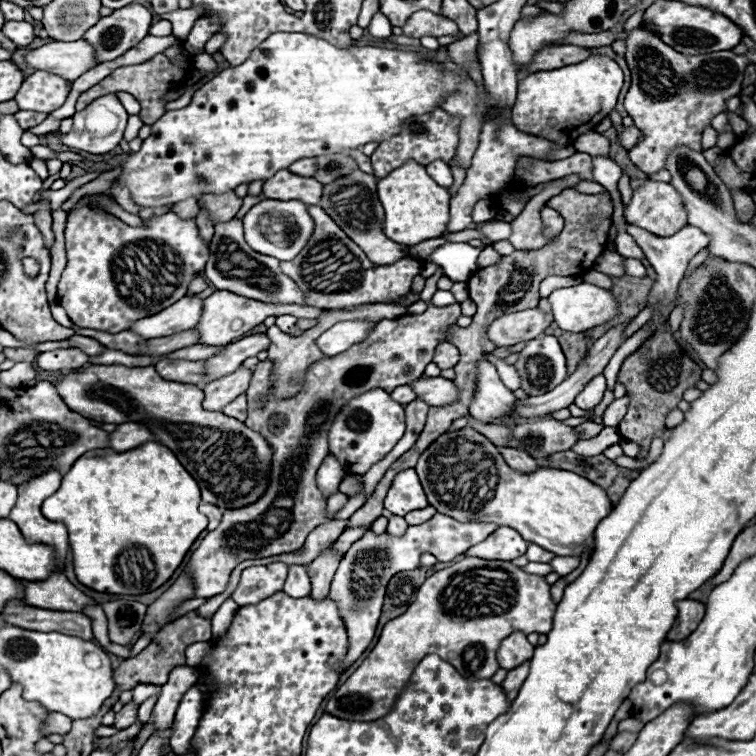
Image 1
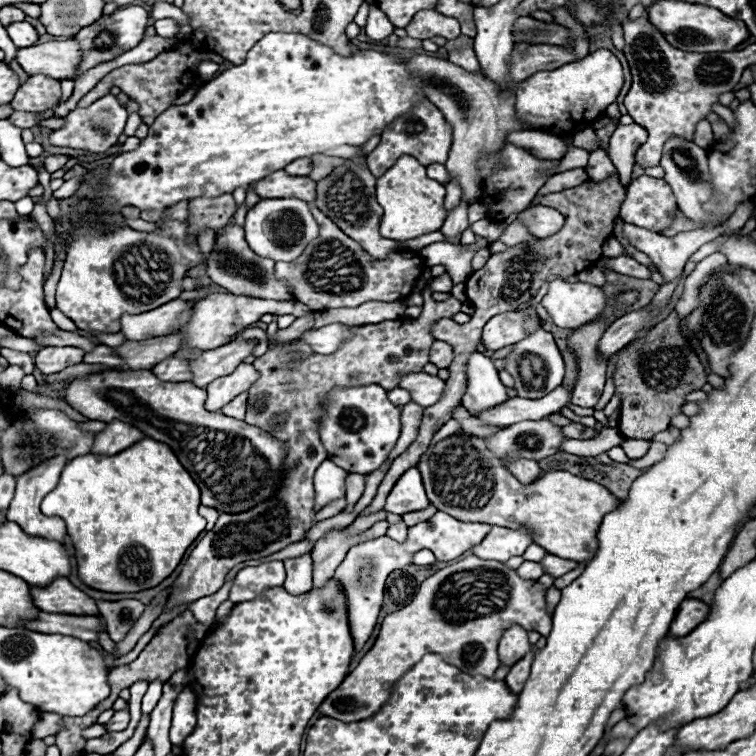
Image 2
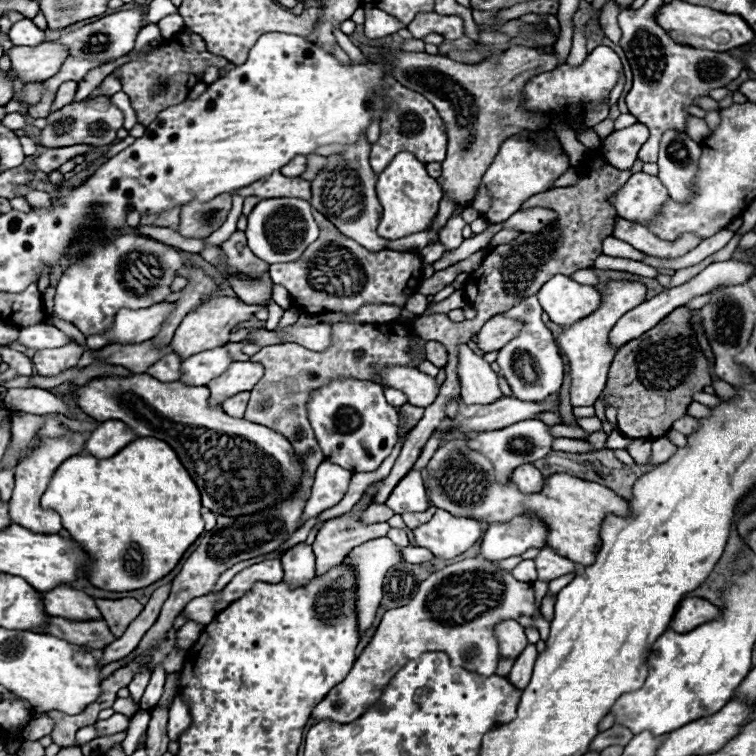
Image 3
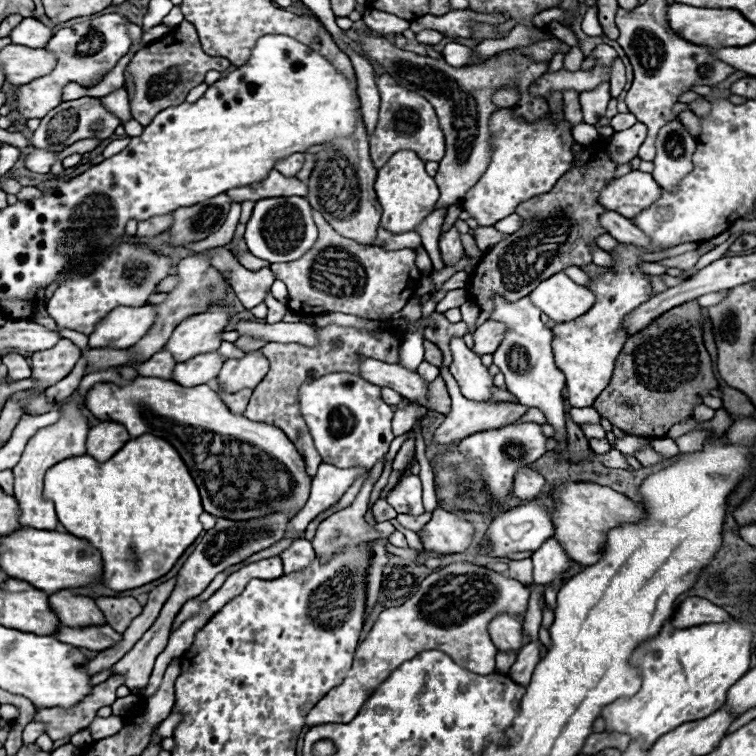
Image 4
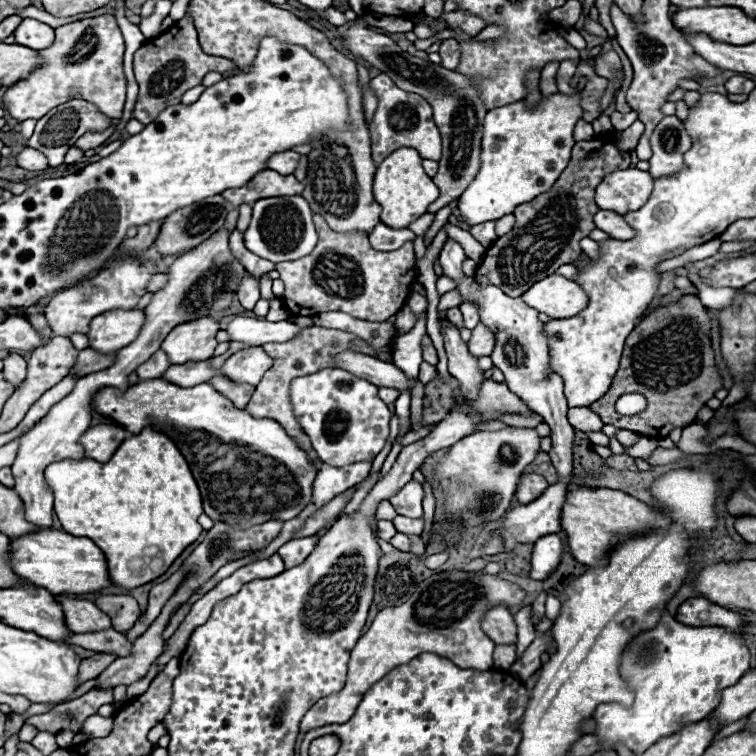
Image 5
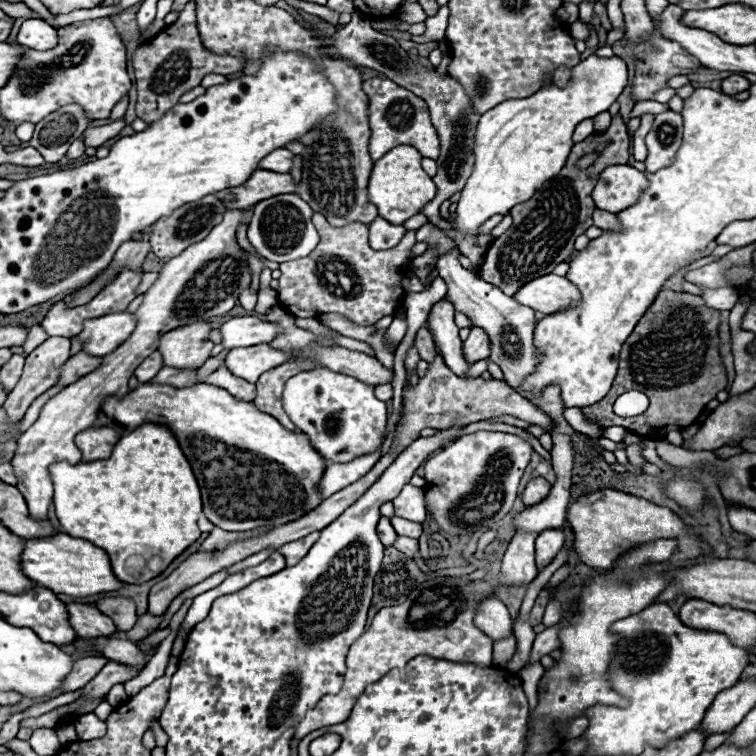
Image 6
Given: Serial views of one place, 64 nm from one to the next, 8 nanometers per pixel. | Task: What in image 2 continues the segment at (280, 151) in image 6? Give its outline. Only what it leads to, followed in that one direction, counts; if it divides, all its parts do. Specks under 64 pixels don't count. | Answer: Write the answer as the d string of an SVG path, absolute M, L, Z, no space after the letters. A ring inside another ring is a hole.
M298 158L298 160L294 160L292 164L288 164L284 168L284 172L288 172L290 176L308 176L310 170L312 170L310 158Z

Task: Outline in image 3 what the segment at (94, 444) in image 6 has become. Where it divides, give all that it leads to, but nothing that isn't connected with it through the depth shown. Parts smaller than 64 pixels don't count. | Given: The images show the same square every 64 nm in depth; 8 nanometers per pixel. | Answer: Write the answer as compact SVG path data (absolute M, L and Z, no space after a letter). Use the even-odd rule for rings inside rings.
M108 420L98 424L96 430L92 430L90 438L86 440L86 452L96 458L110 458L116 452L120 452L124 446L128 446L138 436L120 420Z

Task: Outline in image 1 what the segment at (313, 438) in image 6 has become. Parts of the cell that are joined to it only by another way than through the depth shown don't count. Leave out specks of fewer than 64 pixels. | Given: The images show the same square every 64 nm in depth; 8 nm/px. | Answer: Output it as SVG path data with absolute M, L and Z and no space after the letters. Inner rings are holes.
M374 388L352 396L352 400L338 410L328 430L328 448L346 470L352 470L352 474L366 474L392 450L396 440L400 440L404 426L404 406L394 402L382 388Z

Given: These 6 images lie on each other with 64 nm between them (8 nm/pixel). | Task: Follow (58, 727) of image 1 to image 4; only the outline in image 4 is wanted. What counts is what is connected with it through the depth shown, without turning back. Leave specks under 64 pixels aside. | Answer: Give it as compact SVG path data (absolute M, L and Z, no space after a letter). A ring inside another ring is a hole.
M30 722L26 728L24 728L24 732L22 732L22 740L24 740L24 744L32 744L40 734L44 734L46 730L44 730L44 724L40 724L40 722Z

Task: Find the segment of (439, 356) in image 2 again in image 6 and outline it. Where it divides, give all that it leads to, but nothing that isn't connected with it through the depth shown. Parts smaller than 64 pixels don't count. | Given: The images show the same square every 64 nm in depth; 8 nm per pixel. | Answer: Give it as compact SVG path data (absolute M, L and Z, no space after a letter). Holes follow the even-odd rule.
M422 326L422 328L418 330L416 340L414 340L414 346L416 346L420 358L426 360L426 362L430 362L430 360L434 358L434 354L436 354L436 346L434 346L432 334L430 334L430 330L428 330L426 326Z

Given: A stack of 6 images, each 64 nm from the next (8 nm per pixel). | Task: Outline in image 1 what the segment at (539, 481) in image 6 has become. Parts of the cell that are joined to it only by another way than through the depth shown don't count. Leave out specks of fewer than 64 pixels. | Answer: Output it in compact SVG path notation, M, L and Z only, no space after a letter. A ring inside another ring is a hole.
M500 448L500 454L504 456L506 464L520 472L520 474L530 474L530 472L536 472L538 470L538 464L534 458L530 458L526 452L522 450L516 450L516 448Z

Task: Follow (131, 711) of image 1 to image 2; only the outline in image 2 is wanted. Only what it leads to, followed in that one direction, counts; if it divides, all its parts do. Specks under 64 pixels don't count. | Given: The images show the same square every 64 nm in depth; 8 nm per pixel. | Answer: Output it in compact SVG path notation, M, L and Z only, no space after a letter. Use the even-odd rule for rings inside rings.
M120 710L120 712L116 712L116 714L110 718L108 724L104 724L104 728L106 728L108 732L120 732L120 730L124 730L124 728L128 726L128 722L130 722L128 710Z

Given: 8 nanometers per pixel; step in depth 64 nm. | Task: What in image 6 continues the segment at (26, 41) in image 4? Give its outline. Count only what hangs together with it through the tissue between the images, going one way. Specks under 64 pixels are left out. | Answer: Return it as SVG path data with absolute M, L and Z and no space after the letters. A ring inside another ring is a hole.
M24 20L18 32L18 44L32 50L52 50L58 44L56 28L46 24L44 20Z

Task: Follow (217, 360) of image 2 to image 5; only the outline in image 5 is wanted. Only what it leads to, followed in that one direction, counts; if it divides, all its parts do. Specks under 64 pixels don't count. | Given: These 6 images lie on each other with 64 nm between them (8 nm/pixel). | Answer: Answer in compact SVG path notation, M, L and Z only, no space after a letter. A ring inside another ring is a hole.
M204 360L204 362L180 364L180 366L174 364L174 366L170 366L170 368L164 372L164 378L162 378L162 380L170 380L170 382L176 384L176 386L190 388L190 386L208 382L214 374L216 374L216 370L210 370L208 360Z

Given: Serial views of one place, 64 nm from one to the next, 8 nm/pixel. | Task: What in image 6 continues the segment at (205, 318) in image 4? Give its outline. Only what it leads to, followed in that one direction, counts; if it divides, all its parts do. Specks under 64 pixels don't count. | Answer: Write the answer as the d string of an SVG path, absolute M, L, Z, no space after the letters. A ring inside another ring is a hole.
M196 322L164 334L158 346L164 366L200 368L210 358L210 350L214 346L214 342L206 340L210 330L212 326L208 322Z

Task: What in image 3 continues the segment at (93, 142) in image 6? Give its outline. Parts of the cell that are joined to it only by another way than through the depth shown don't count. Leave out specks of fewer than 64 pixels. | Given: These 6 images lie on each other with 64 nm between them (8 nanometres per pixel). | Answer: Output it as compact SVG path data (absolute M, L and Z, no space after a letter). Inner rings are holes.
M86 144L76 146L76 148L58 148L56 152L54 152L54 150L46 150L46 152L42 152L42 154L36 156L34 166L36 166L40 172L50 174L52 170L60 168L66 160L70 160L70 158L74 158L74 156L80 156L80 154L86 154L86 152L90 152L90 150L92 150L92 146L86 146Z

